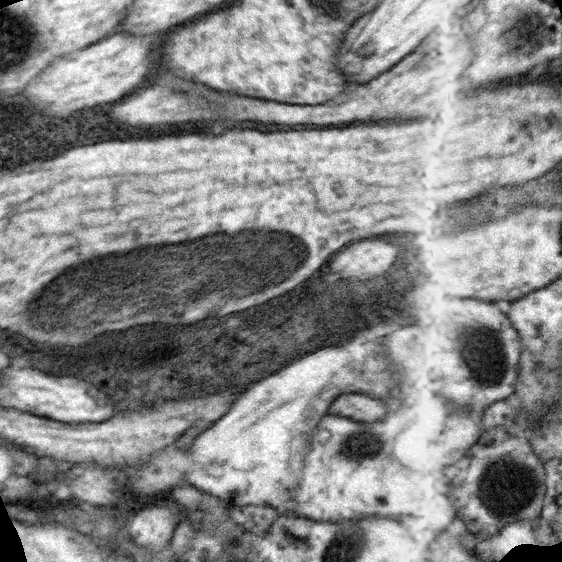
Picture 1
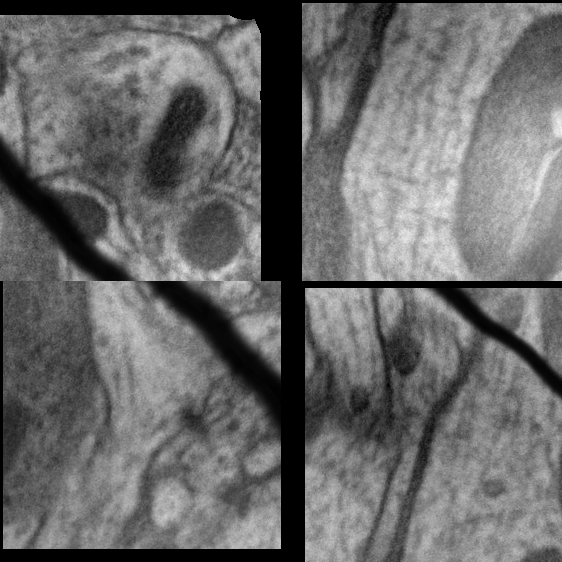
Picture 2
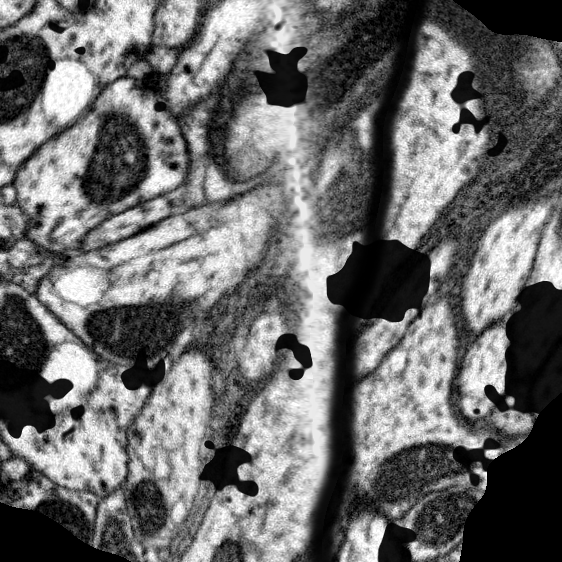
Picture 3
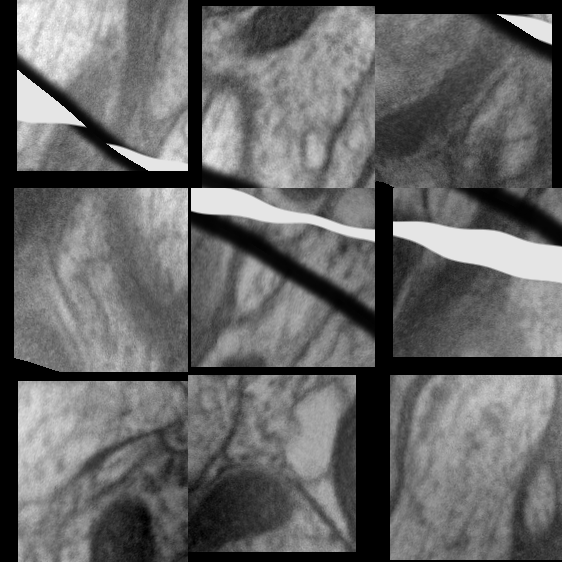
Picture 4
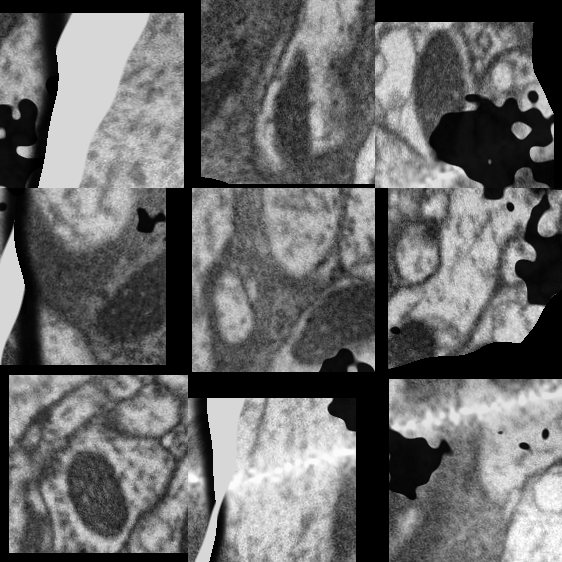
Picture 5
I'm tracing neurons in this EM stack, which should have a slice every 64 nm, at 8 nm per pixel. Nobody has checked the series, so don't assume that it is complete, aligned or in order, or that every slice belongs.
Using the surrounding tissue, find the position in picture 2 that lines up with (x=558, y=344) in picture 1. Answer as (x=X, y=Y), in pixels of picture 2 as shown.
(x=86, y=136)

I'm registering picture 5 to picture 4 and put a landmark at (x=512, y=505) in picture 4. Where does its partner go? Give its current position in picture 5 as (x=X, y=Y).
(x=207, y=327)

